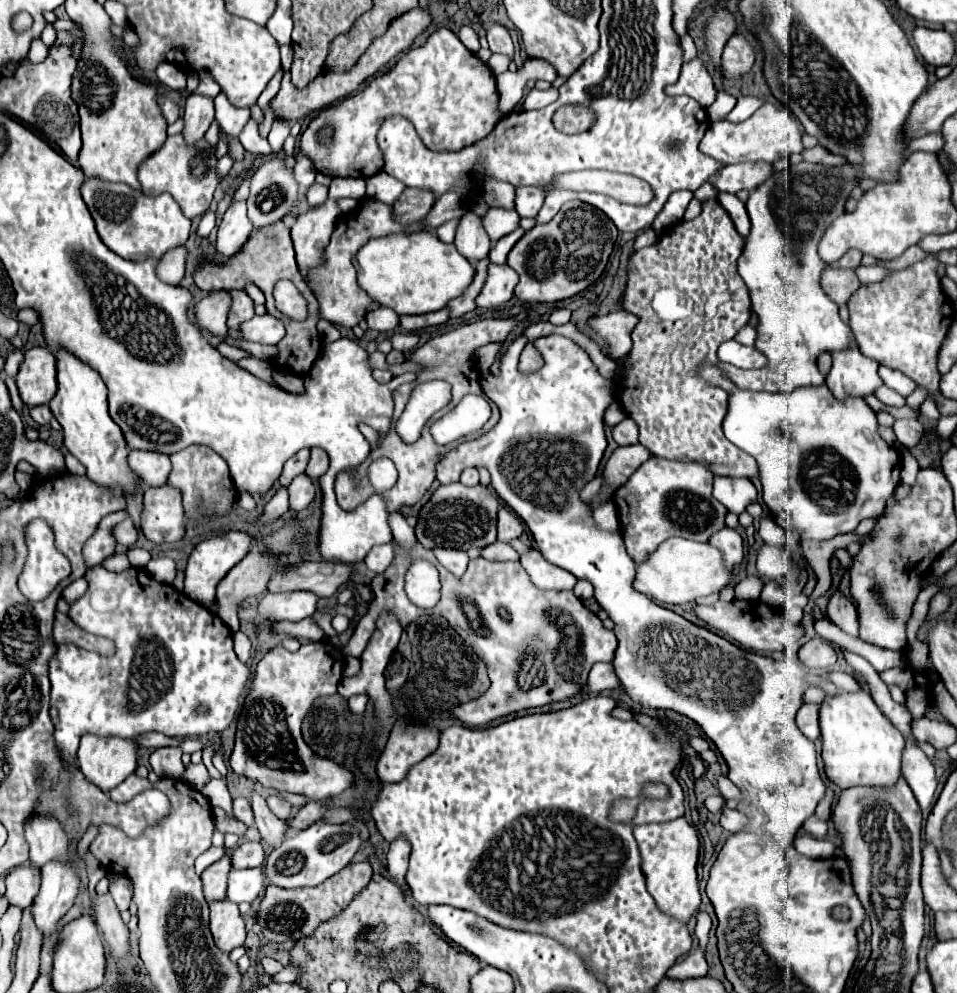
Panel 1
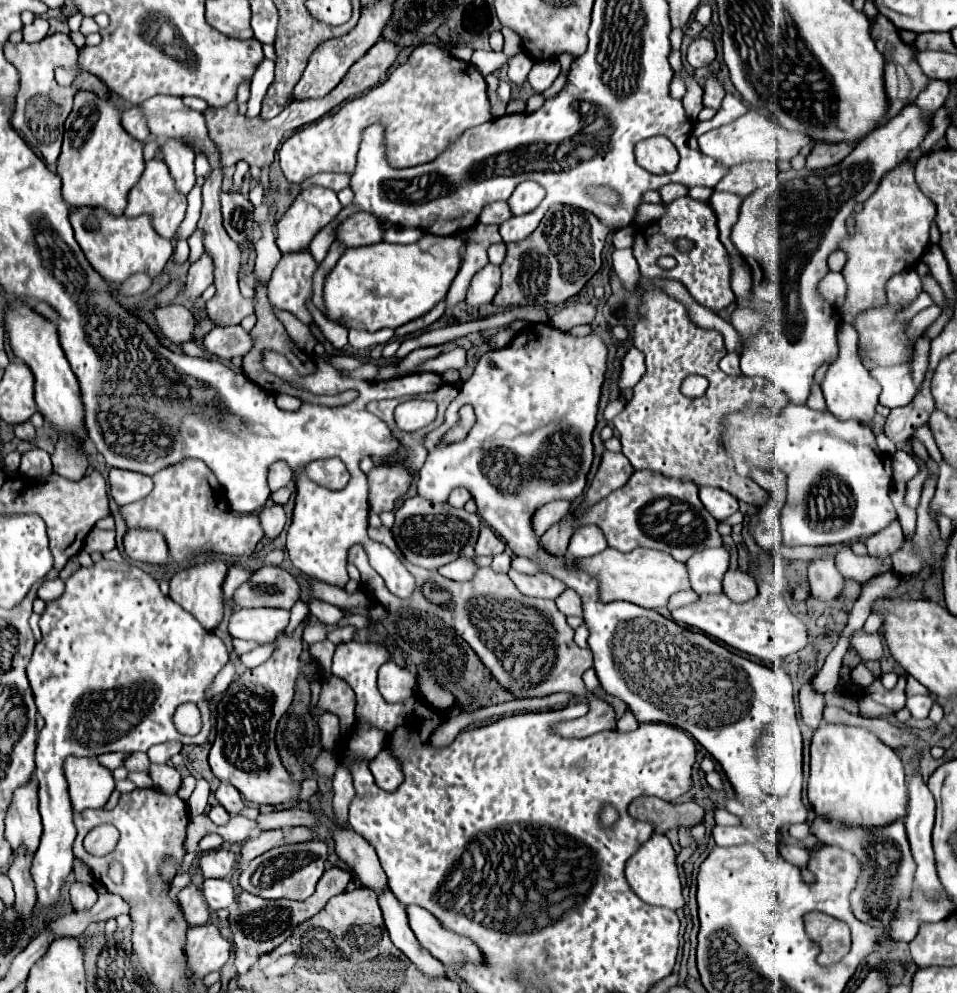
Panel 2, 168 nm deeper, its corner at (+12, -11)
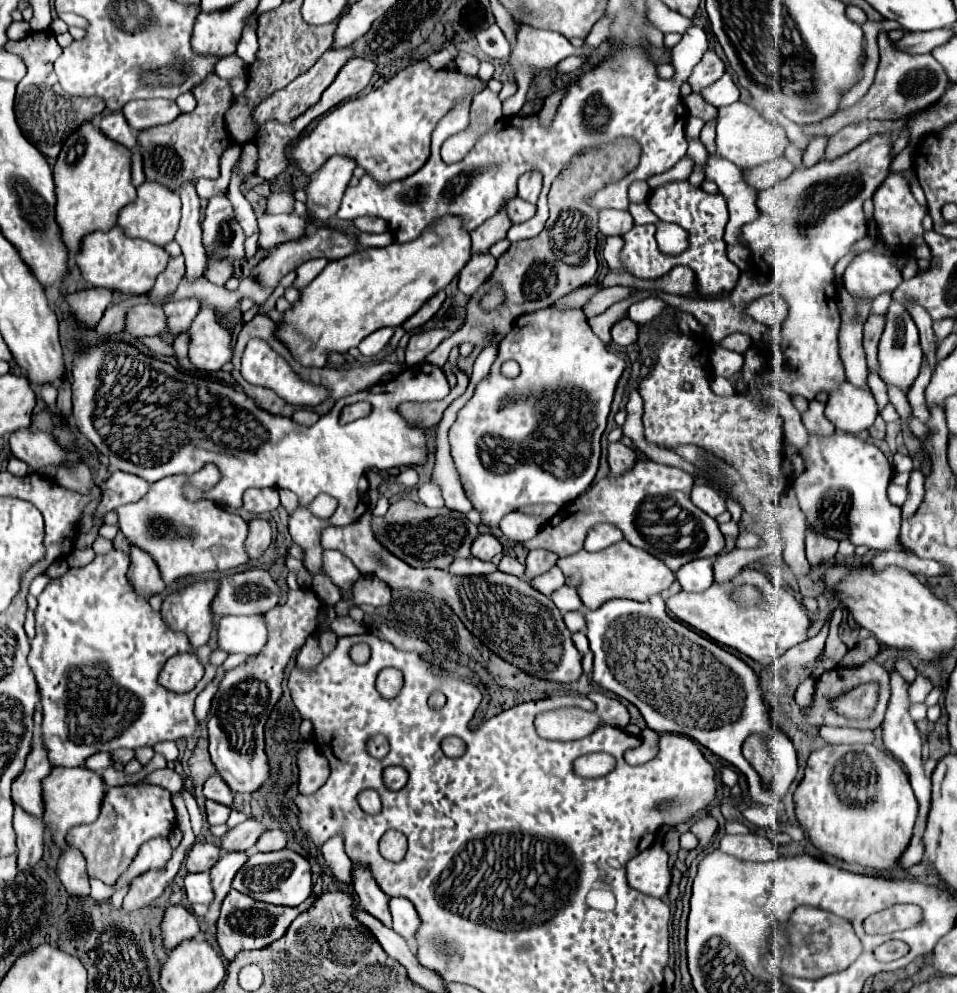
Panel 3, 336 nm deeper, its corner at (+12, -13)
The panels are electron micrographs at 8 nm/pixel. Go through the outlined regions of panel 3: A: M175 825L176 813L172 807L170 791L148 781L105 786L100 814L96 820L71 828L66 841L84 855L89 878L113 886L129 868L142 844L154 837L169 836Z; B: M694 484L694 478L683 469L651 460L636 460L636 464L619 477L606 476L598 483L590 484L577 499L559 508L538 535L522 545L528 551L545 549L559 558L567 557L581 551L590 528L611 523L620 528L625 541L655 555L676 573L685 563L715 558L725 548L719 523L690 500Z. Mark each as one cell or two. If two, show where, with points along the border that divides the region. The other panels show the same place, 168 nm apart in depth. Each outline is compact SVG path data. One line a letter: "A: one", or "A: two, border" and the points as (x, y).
A: one
B: one

